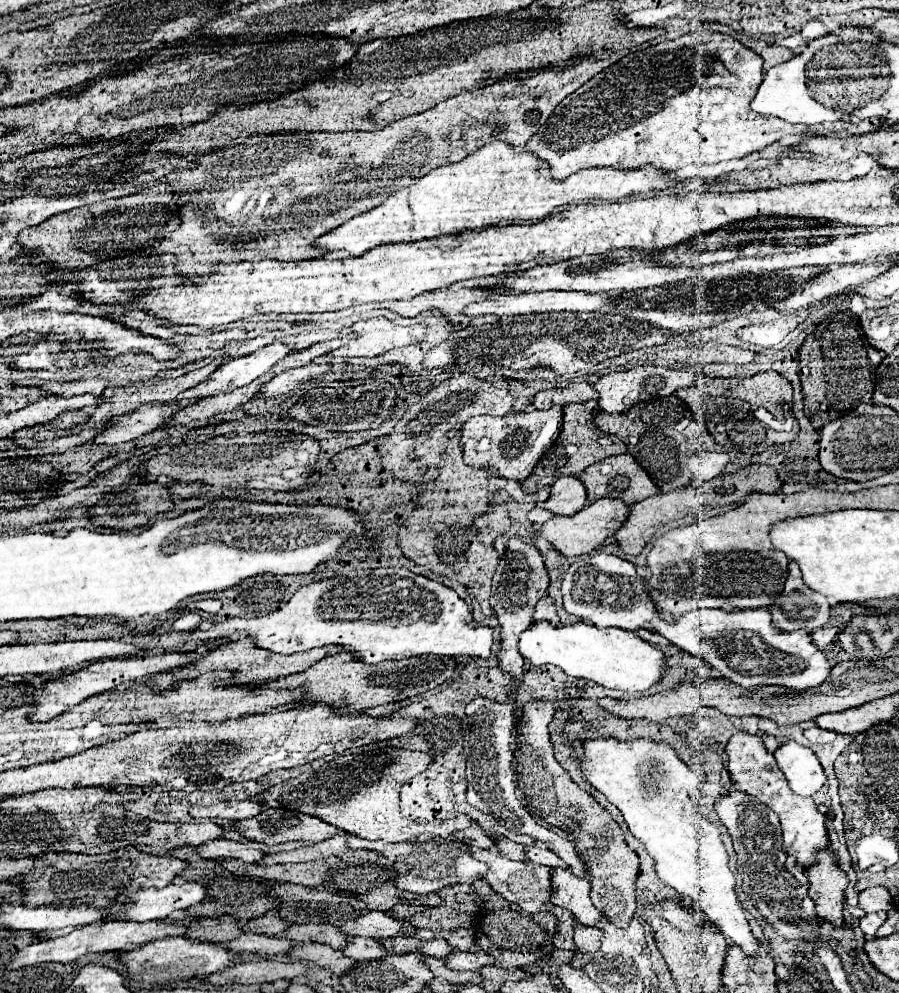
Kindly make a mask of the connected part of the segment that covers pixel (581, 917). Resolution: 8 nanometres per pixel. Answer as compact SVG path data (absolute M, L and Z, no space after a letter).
M552 869L552 895L550 901L568 909L576 921L594 927L600 919L600 911L590 901L590 883L584 877L576 877L568 869Z

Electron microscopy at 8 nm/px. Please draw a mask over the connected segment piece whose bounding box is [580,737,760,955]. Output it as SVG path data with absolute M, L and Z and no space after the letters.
M596 737L582 743L586 749L580 761L584 779L620 809L630 833L646 845L656 861L664 857L668 885L692 897L730 943L754 955L760 943L738 901L736 879L728 867L720 829L702 815L698 781L688 765L670 745L652 739L618 741L614 737Z

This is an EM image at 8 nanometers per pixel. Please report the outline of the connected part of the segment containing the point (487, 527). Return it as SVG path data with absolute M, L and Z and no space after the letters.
M498 505L488 513L484 513L482 517L476 517L474 525L476 525L476 531L480 529L480 533L484 533L484 535L478 535L478 541L486 547L494 547L496 537L508 533L510 529L510 517L506 513L506 505Z

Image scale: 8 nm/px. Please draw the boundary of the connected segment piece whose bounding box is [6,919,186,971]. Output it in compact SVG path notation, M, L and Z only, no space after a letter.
M96 921L92 925L84 925L80 929L74 929L72 933L56 939L46 939L46 941L32 941L24 949L20 949L8 963L6 969L22 969L22 967L32 967L32 965L42 965L42 963L72 963L80 959L86 953L102 953L102 951L130 951L136 949L144 943L164 939L164 937L178 937L184 935L186 927L174 925L170 921L146 921L146 923L134 923L134 921Z

